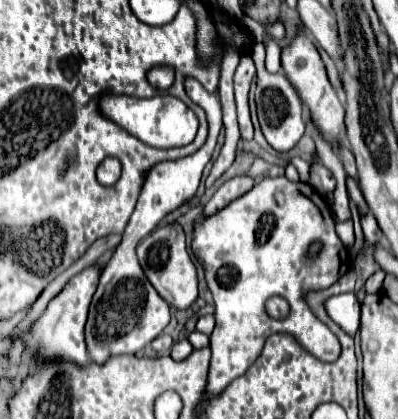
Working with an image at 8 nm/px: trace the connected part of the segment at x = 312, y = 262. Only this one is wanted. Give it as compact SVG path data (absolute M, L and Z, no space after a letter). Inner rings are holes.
M285 176L261 180L247 194L233 200L227 208L219 210L217 214L213 214L209 218L201 218L195 224L193 254L197 254L197 262L205 270L205 280L207 280L207 286L213 294L213 302L215 302L217 324L211 334L213 358L211 358L209 384L207 384L207 388L209 388L207 392L211 392L211 396L225 390L225 386L231 380L235 380L237 376L245 374L247 368L261 354L265 338L275 332L291 334L309 354L313 354L315 358L319 358L323 362L337 360L337 356L341 354L339 340L311 312L311 308L305 300L305 294L311 288L309 280L323 280L323 288L329 288L331 284L335 284L341 278L343 266L345 266L345 260L343 260L345 246L339 240L339 236L335 234L333 210L311 186L307 186L307 194L305 194L299 188L299 184L289 182ZM315 242L319 242L321 248L315 254L315 258L311 258L309 248ZM271 296L283 296L289 302L291 310L285 318L273 320L265 314L265 300Z

